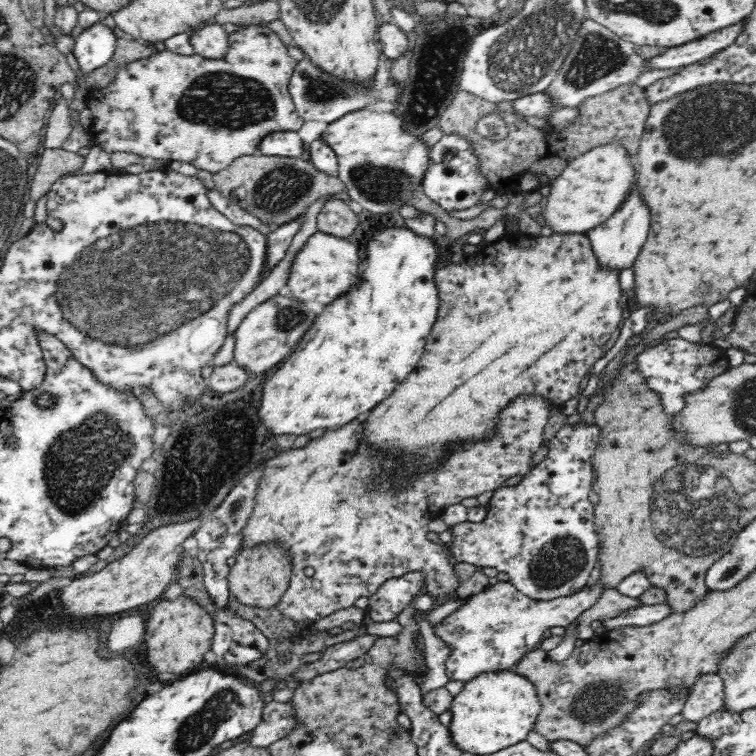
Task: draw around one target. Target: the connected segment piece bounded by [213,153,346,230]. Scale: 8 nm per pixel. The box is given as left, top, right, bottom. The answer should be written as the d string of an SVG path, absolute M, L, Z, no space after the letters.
M258 153L239 156L224 170L213 175L213 181L227 201L256 216L261 222L271 224L274 230L300 218L321 197L346 191L338 176L318 171L310 159Z

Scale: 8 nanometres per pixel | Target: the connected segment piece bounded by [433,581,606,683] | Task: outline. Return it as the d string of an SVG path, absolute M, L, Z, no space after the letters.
M498 581L483 591L472 593L455 611L433 626L435 635L449 648L445 662L448 679L466 683L482 672L514 668L524 655L540 645L546 630L554 626L566 629L588 607L594 606L605 590L597 581L574 594L541 601L522 594L510 581Z

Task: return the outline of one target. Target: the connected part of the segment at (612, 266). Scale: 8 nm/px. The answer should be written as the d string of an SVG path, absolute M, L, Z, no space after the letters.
M634 182L632 192L628 194L628 199L617 209L617 212L603 224L588 230L585 236L590 239L590 245L592 245L598 265L602 269L620 273L634 265L638 252L642 250L642 246L646 242L648 230L650 230L650 212L646 208L646 204L642 204L637 182Z

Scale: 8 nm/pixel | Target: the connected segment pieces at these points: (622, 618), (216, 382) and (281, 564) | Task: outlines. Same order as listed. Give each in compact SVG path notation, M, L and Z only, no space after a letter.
M666 601L657 605L641 604L638 608L630 608L626 612L622 612L616 618L602 620L601 624L606 631L611 631L612 629L626 625L648 626L649 624L664 620L664 618L670 616L673 612L676 612L676 610L670 607Z
M231 361L226 365L217 366L208 379L209 390L216 392L218 395L225 397L228 392L240 390L245 382L250 381L248 369L241 367L236 361Z
M256 544L236 554L236 561L227 576L230 596L252 608L272 608L281 601L292 574L291 558L277 544Z

